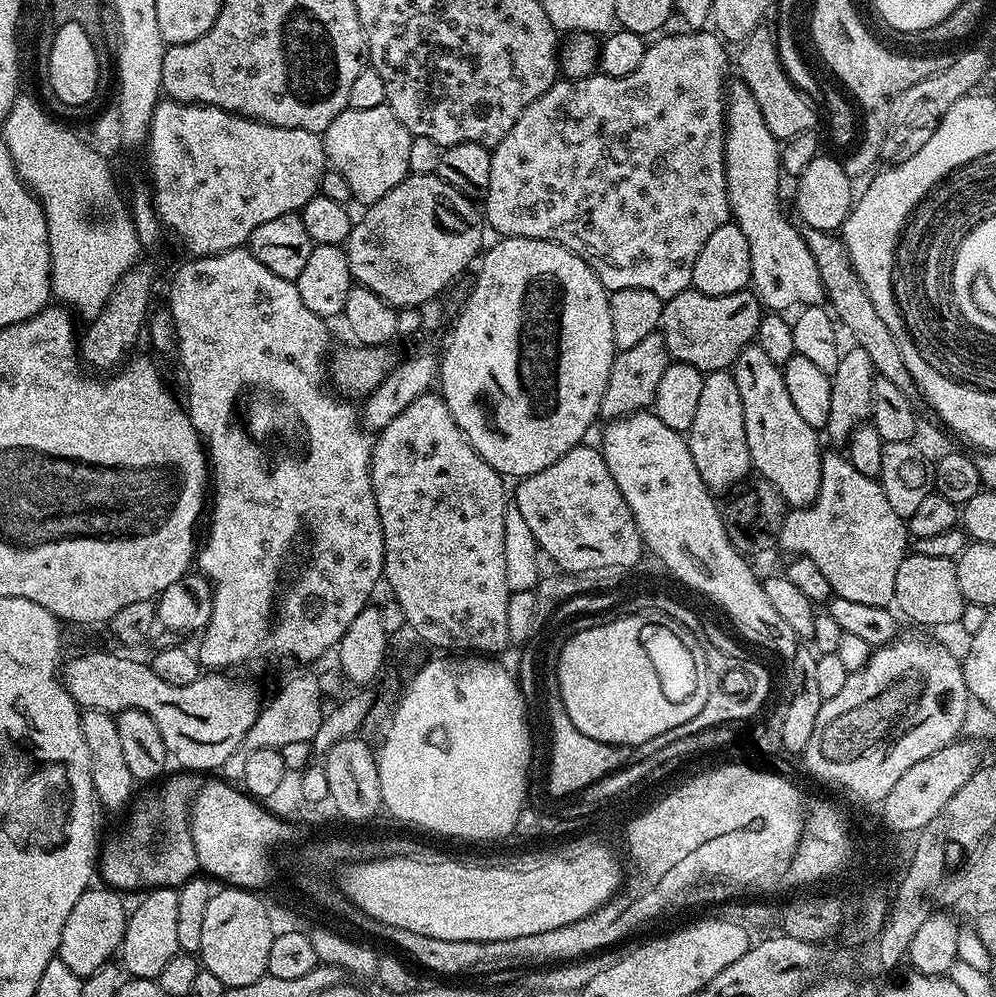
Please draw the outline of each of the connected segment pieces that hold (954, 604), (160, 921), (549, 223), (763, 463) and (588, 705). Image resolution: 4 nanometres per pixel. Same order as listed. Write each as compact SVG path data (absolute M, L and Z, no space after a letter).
M915 551L905 556L902 566L898 566L894 594L895 607L900 607L899 615L904 615L916 624L955 625L962 618L962 610L966 603L962 590L958 590L956 561L930 558L930 554L918 554Z
M154 888L136 909L128 912L128 925L120 943L119 963L129 977L156 980L166 962L180 951L178 946L178 891L175 888Z
M683 30L677 36L661 35L661 40L653 39L648 44L646 58L638 65L634 74L626 74L626 78L610 78L603 74L581 76L579 78L560 78L542 94L542 98L534 98L522 114L518 114L518 122L510 126L510 134L502 138L495 148L491 149L490 186L482 201L482 212L486 224L501 237L521 236L535 240L549 240L552 244L561 244L570 250L602 282L609 293L618 290L650 290L650 294L658 294L666 301L680 292L692 288L692 271L702 246L718 230L718 226L729 223L730 211L727 196L726 166L724 165L724 140L726 129L726 81L724 75L730 68L730 56L724 53L725 41L712 30Z
M756 343L745 346L738 354L736 363L731 369L734 382L738 382L738 394L742 394L742 414L746 422L746 446L750 450L752 468L763 479L768 480L782 494L785 505L789 509L806 508L818 498L818 490L822 482L822 466L820 457L822 447L817 429L806 426L806 421L798 414L798 409L792 405L790 394L786 390L786 382L781 365L770 362L770 357Z
M660 614L633 615L609 619L606 624L582 630L559 645L560 660L556 672L566 714L570 714L570 722L574 722L582 734L590 734L590 738L598 742L641 744L686 723L692 717L692 708L688 708L688 704L676 704L680 696L672 696L672 688L668 688L668 692L660 688L656 668L668 668L668 664L664 664L664 652L656 652L656 648L652 648L652 660L648 660L648 652L644 652L644 640L652 644L652 628L648 628L648 624L660 624Z

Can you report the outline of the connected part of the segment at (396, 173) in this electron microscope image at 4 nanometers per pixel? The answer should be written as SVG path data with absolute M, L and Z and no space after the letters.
M387 103L370 106L370 110L347 107L322 134L327 163L346 178L352 200L361 200L364 206L378 202L408 177L412 137Z

